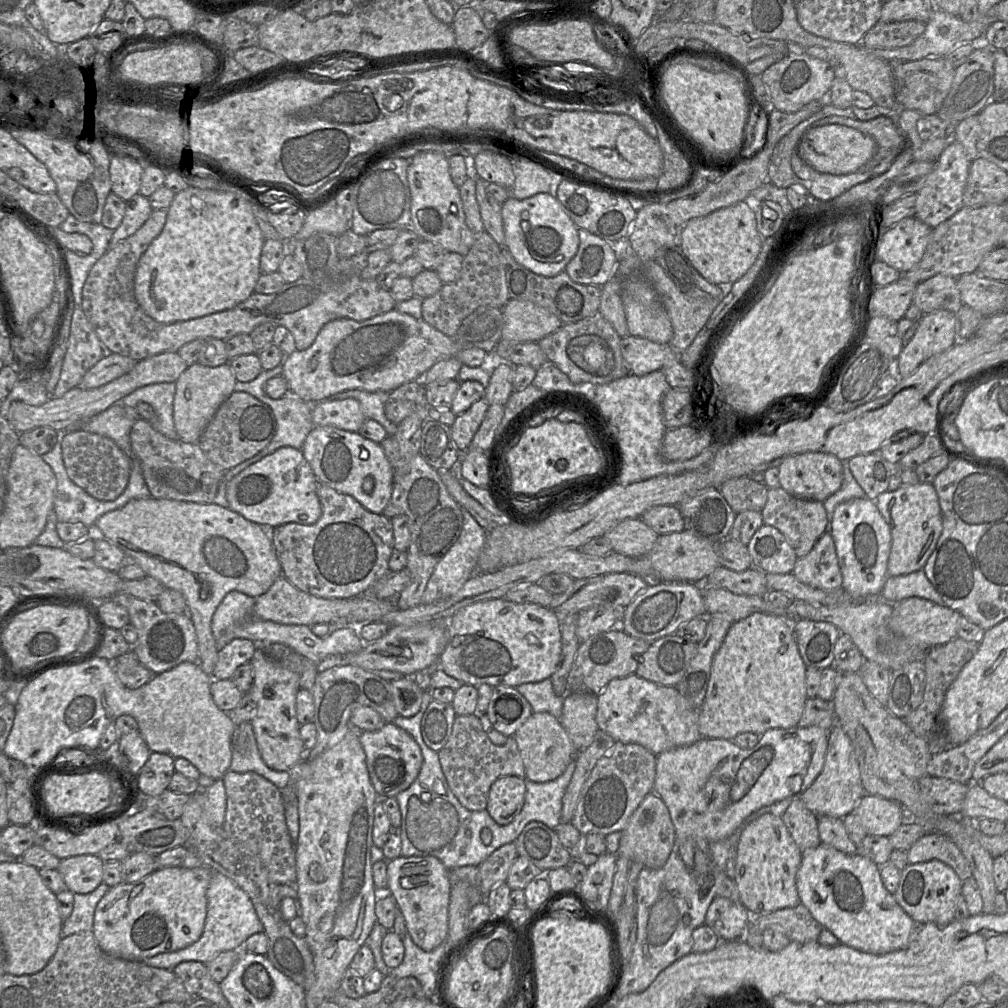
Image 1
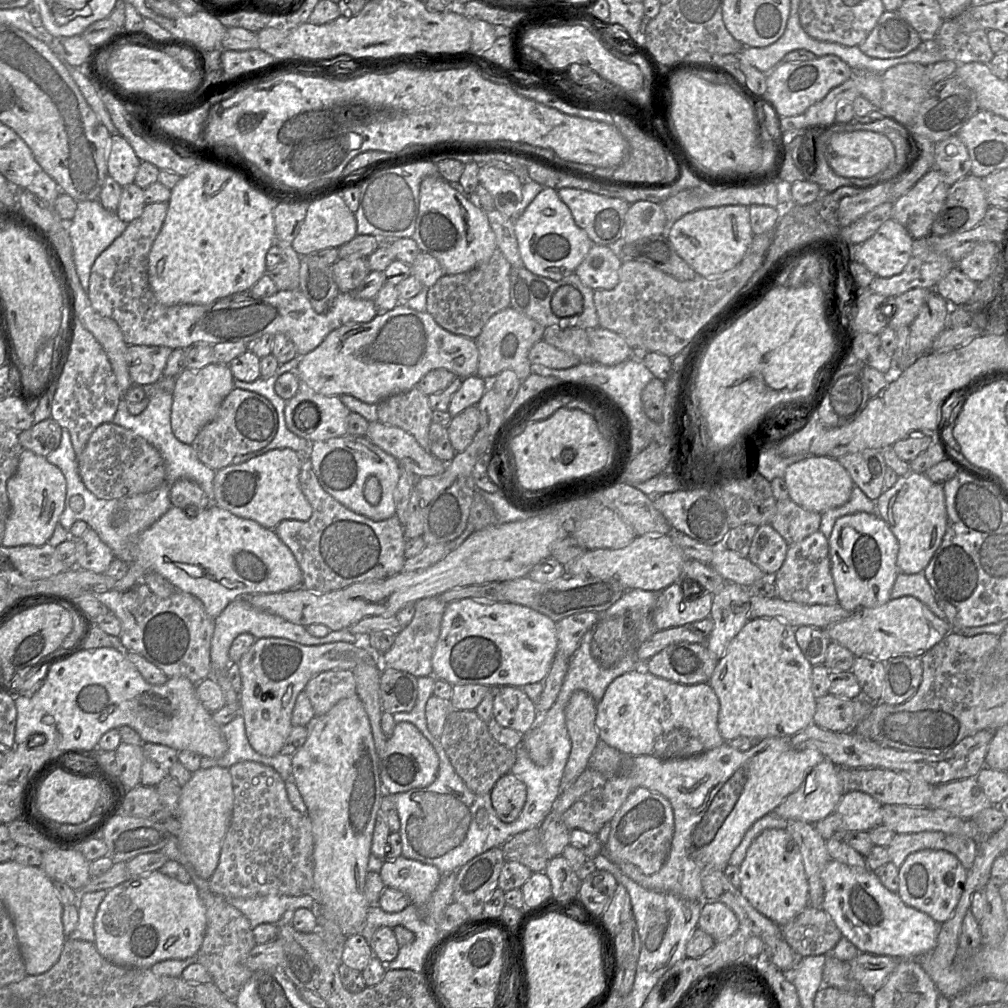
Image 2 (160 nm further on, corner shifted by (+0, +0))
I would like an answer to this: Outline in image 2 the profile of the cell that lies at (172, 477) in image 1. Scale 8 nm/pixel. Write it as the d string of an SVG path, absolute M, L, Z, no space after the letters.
M187 479L177 480L170 490L170 501L172 506L182 508L187 516L195 516L204 508L211 505L205 492L195 482Z

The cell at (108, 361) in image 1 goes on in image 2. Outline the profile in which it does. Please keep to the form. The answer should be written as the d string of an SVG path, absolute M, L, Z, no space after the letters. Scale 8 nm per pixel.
M128 346L127 364L134 385L152 385L163 377L172 349L165 346Z

